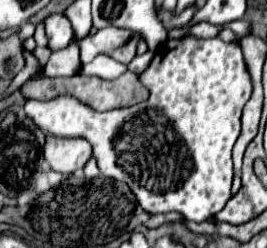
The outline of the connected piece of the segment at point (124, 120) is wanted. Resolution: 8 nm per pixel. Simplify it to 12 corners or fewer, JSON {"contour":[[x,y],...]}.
{"contour":[[167,39],[149,99],[27,99],[83,135],[147,213],[201,223],[231,195],[251,89],[239,43]]}

